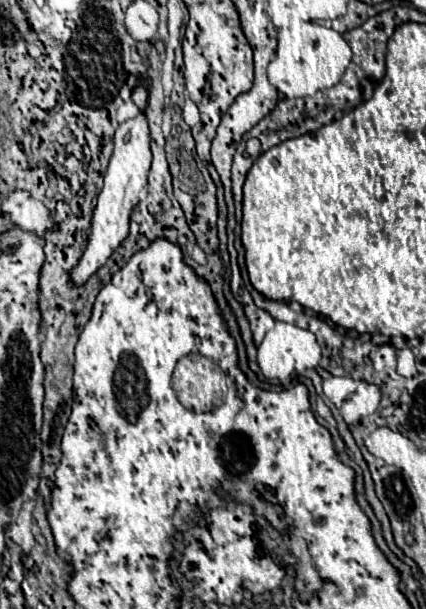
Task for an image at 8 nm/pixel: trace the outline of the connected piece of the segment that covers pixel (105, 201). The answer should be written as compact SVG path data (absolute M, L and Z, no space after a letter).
M139 84L133 90L131 98L139 106L141 114L133 120L123 122L115 132L115 150L113 150L113 156L111 156L107 172L105 172L103 190L99 194L95 210L93 210L91 228L87 232L87 246L85 246L81 260L69 270L69 278L73 280L73 286L85 284L109 260L109 256L117 250L117 246L127 238L131 212L139 202L141 190L147 186L147 174L151 168L151 138L149 138L149 128L147 128L147 122L143 116L143 108L147 102L145 86Z

